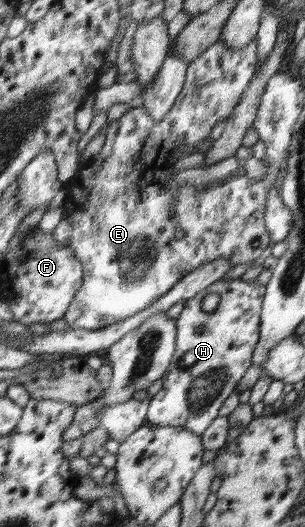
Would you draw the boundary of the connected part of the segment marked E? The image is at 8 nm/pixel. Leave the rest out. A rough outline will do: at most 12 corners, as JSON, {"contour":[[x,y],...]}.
{"contour":[[256,39],[187,65],[162,120],[108,125],[64,315],[95,330],[185,275],[270,241],[270,169],[250,193],[162,187],[255,76]]}

